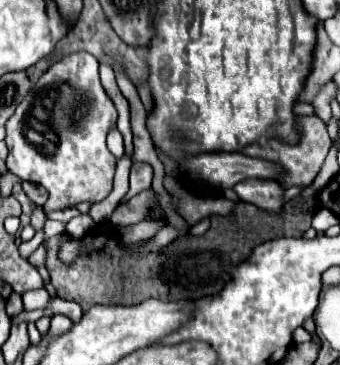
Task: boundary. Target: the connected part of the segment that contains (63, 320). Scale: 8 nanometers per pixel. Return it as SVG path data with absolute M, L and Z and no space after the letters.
M54 314L52 320L50 320L50 334L64 334L64 330L70 330L72 328L72 320L68 316L62 316L62 314Z

